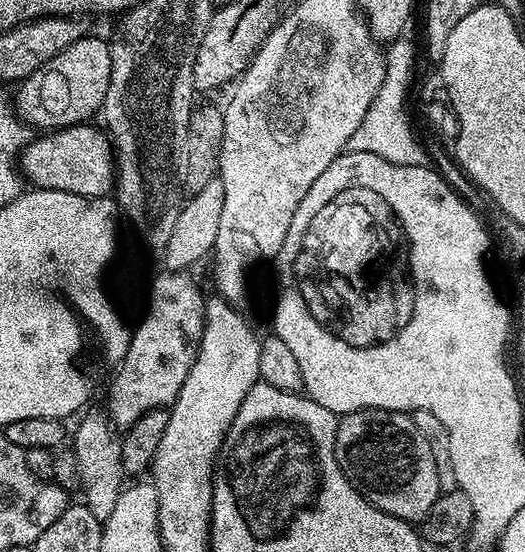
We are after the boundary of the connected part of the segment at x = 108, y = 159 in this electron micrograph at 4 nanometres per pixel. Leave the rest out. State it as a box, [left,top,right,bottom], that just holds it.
[19,122,115,197]

